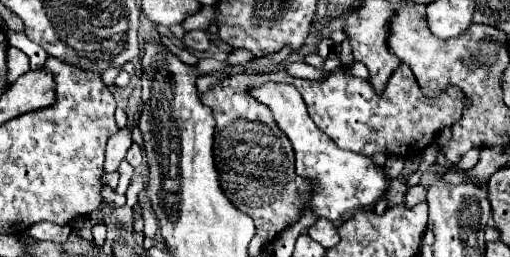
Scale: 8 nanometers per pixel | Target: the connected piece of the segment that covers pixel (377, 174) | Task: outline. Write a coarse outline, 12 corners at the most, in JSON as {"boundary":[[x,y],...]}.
{"boundary":[[293,85],[251,95],[273,111],[313,181],[311,209],[331,221],[375,205],[385,167],[331,141]]}

